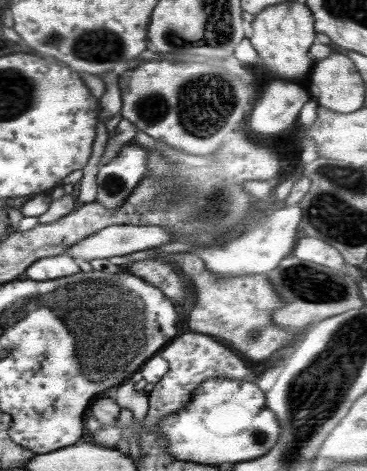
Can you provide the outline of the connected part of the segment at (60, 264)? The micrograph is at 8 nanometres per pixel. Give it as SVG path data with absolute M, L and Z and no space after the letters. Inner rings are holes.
M67 254L37 259L25 271L27 278L35 281L63 278L79 273L78 261Z

